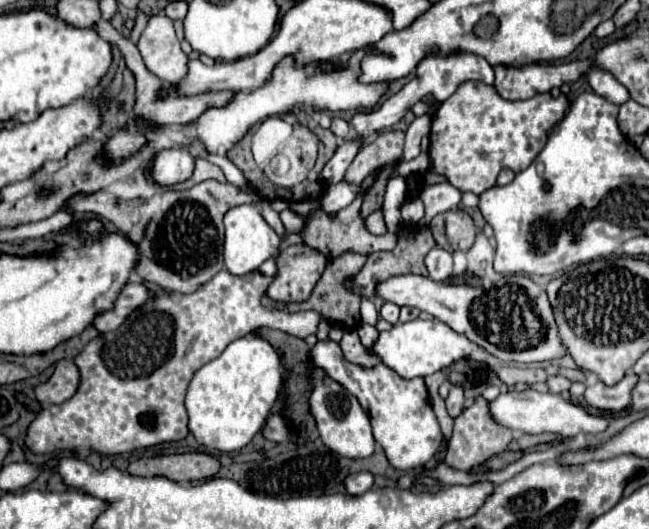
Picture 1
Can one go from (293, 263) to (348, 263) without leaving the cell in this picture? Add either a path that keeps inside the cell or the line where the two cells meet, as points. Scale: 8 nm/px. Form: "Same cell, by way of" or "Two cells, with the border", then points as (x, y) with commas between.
Two cells, with the border (285, 307), (293, 302), (309, 300), (314, 287), (319, 283), (325, 271), (328, 259)

